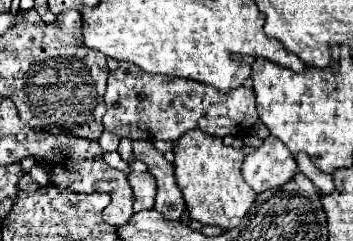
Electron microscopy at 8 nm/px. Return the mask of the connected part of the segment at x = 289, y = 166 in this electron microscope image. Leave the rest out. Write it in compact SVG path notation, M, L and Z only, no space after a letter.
M269 136L259 148L247 154L243 162L243 176L257 194L287 184L295 172L297 164L293 154L275 136Z

